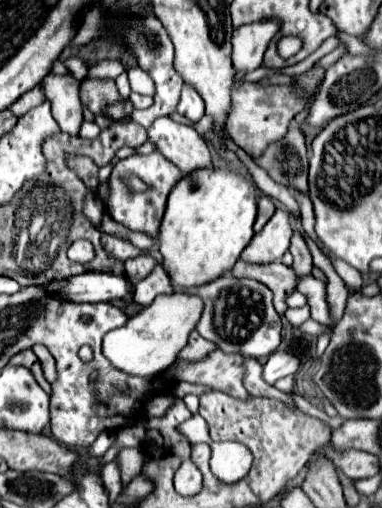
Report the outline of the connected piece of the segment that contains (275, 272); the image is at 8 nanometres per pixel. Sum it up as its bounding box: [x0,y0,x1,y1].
[230,259,296,315]

